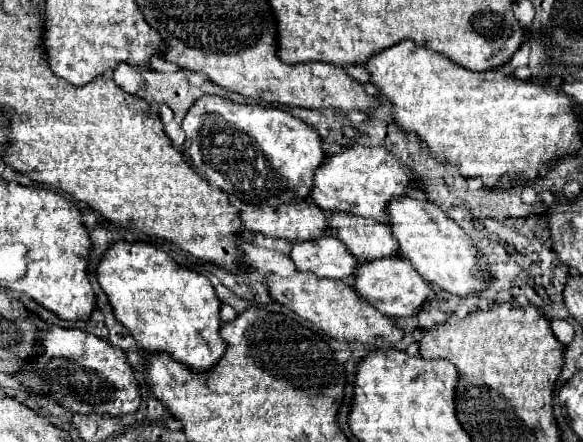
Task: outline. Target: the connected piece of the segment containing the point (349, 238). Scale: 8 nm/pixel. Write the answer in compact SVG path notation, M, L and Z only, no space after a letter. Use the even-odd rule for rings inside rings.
M345 212L332 213L327 235L341 239L349 253L359 261L391 257L399 249L397 241L391 237L389 225L385 229L385 223L375 223L375 219L363 219Z

